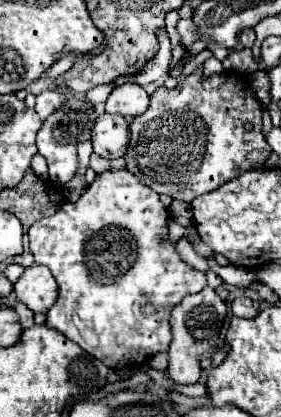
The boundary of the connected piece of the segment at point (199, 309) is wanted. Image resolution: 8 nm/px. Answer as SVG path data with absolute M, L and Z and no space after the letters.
M205 287L197 295L185 297L183 303L179 303L173 309L173 315L171 315L173 341L169 347L169 375L175 383L193 385L199 381L201 377L199 359L203 353L217 347L217 339L219 339L219 331L225 321L225 315L227 315L227 305L225 301L219 299L219 295L211 287Z

